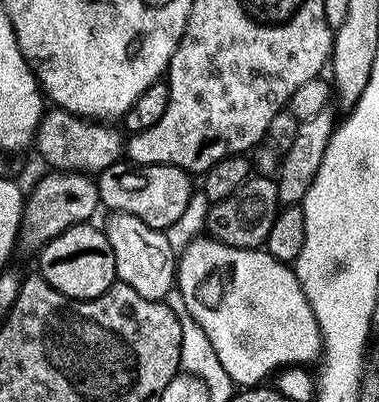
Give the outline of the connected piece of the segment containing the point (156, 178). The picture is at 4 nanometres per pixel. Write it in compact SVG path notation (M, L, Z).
M123 160L104 168L96 176L98 183L98 201L107 211L115 214L131 214L136 220L144 220L148 228L164 231L177 227L186 209L190 206L190 197L196 194L196 186L190 183L191 175L178 166L135 166Z

